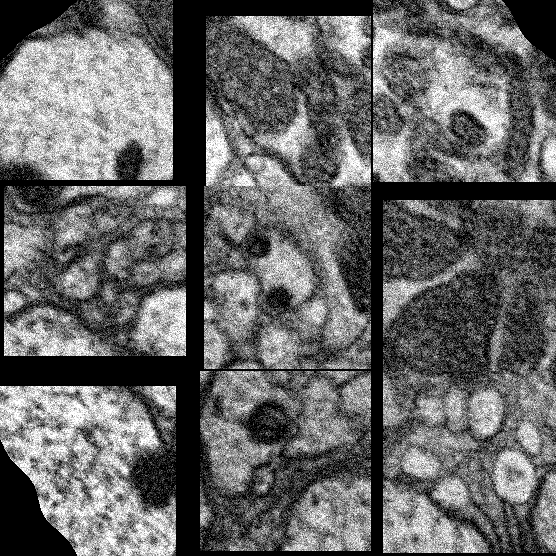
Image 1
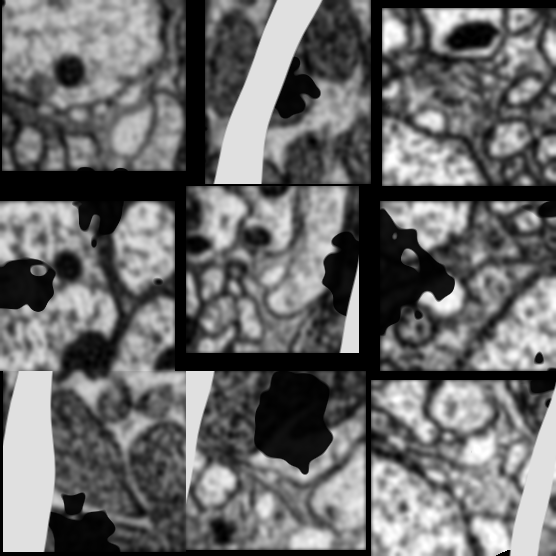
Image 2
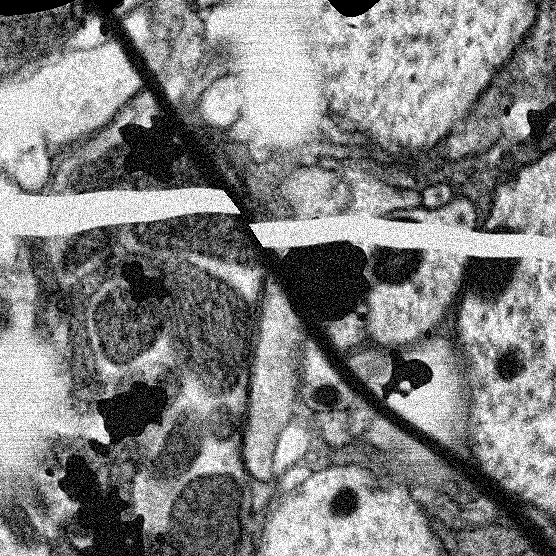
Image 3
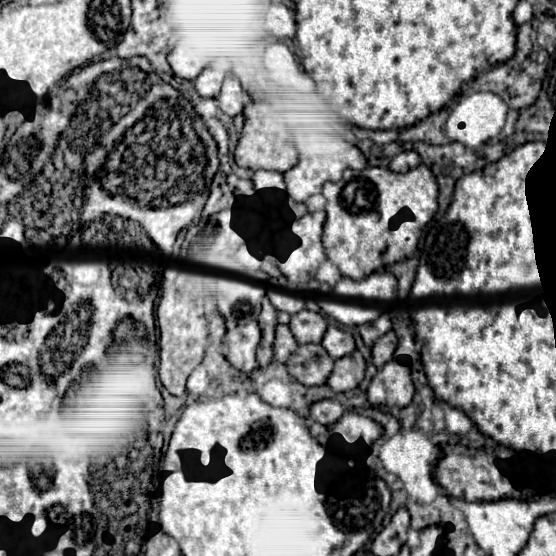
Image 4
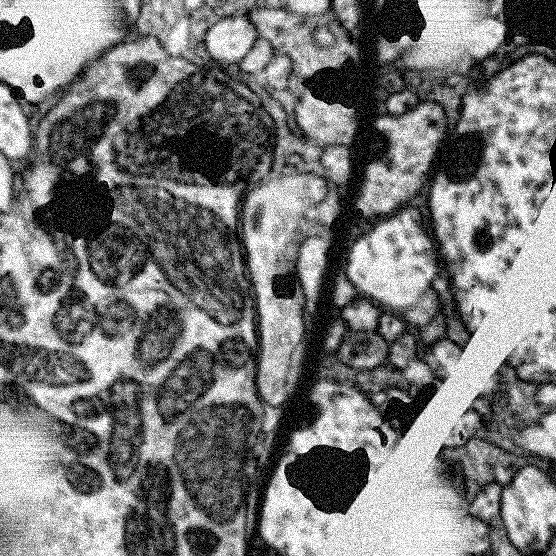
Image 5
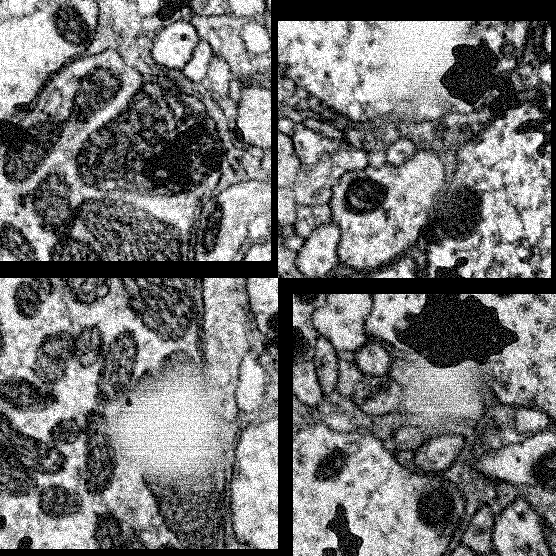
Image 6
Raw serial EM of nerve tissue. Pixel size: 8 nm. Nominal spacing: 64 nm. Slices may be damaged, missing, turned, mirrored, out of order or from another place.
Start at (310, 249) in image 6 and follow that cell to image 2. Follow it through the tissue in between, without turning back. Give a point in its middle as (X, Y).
(210, 283)

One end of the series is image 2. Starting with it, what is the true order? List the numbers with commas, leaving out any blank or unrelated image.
2, 3, 5, 6, 1, 4

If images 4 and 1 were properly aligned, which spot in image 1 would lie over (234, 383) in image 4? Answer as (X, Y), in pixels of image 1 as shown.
(215, 186)

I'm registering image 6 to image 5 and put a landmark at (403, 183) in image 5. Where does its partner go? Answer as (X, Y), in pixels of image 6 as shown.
(403, 234)

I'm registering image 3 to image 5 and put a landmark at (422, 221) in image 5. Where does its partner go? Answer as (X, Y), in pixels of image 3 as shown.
(443, 349)

